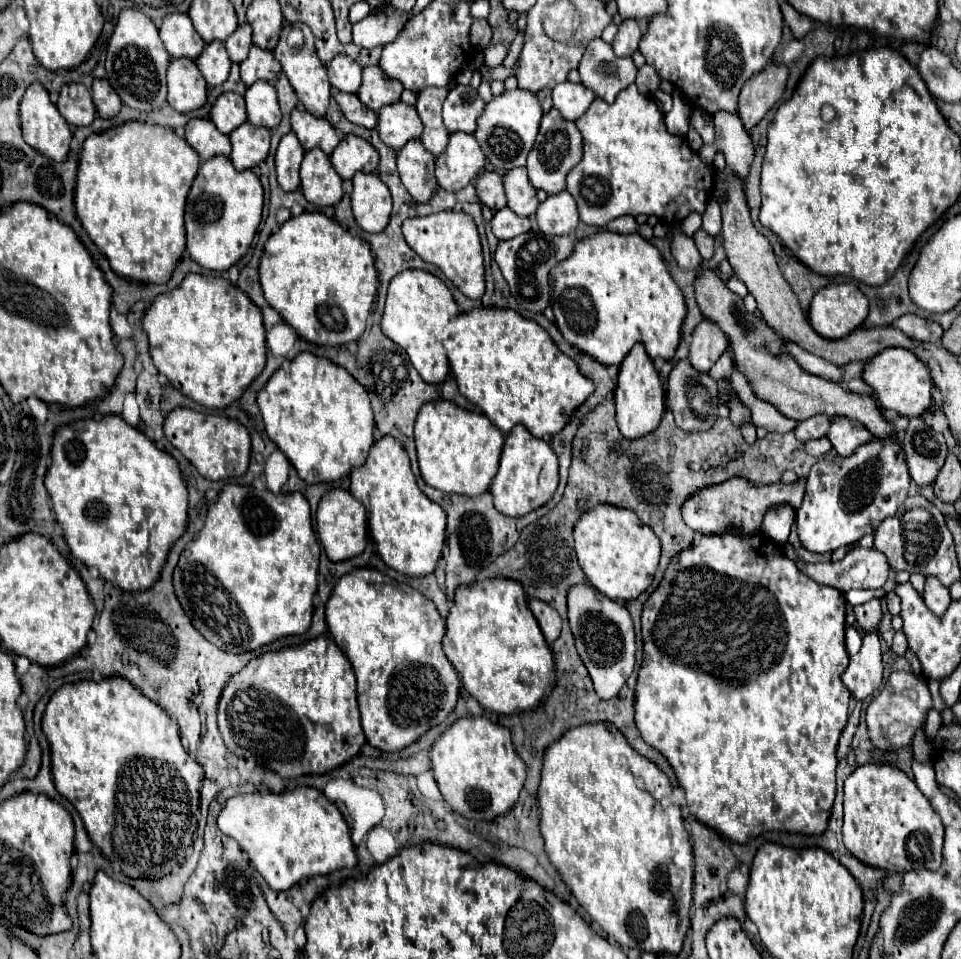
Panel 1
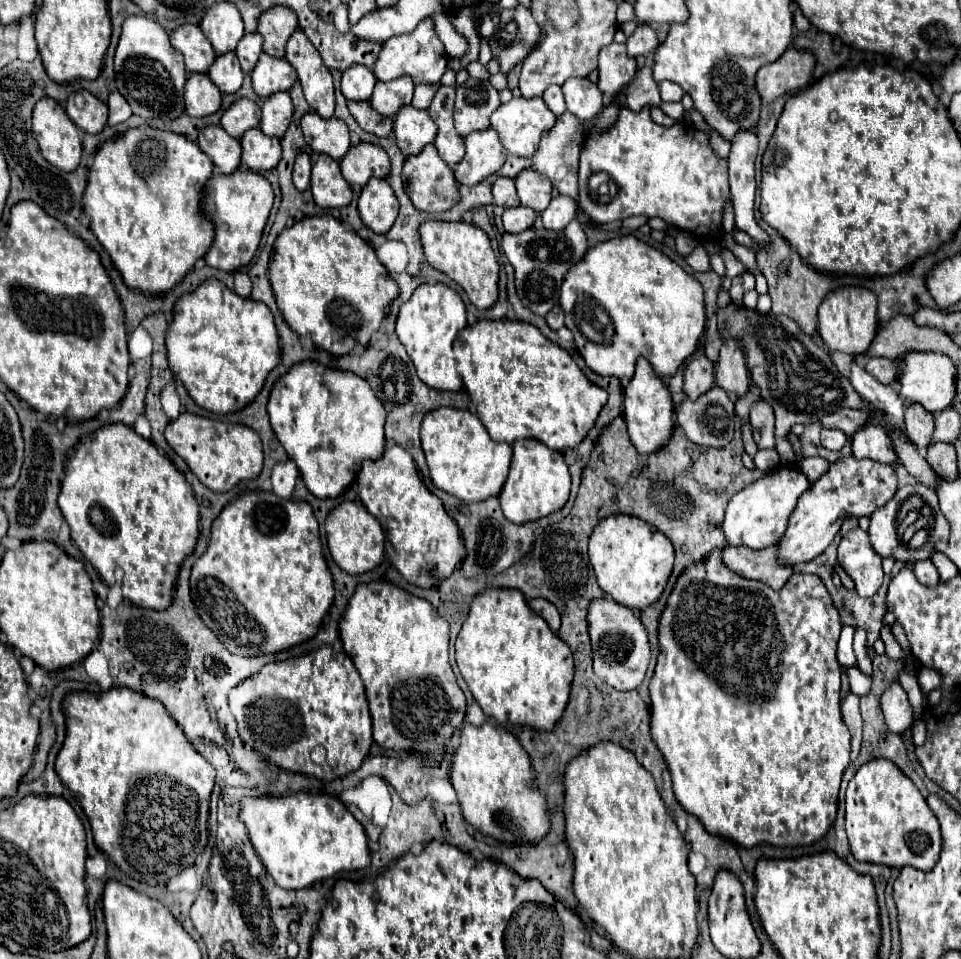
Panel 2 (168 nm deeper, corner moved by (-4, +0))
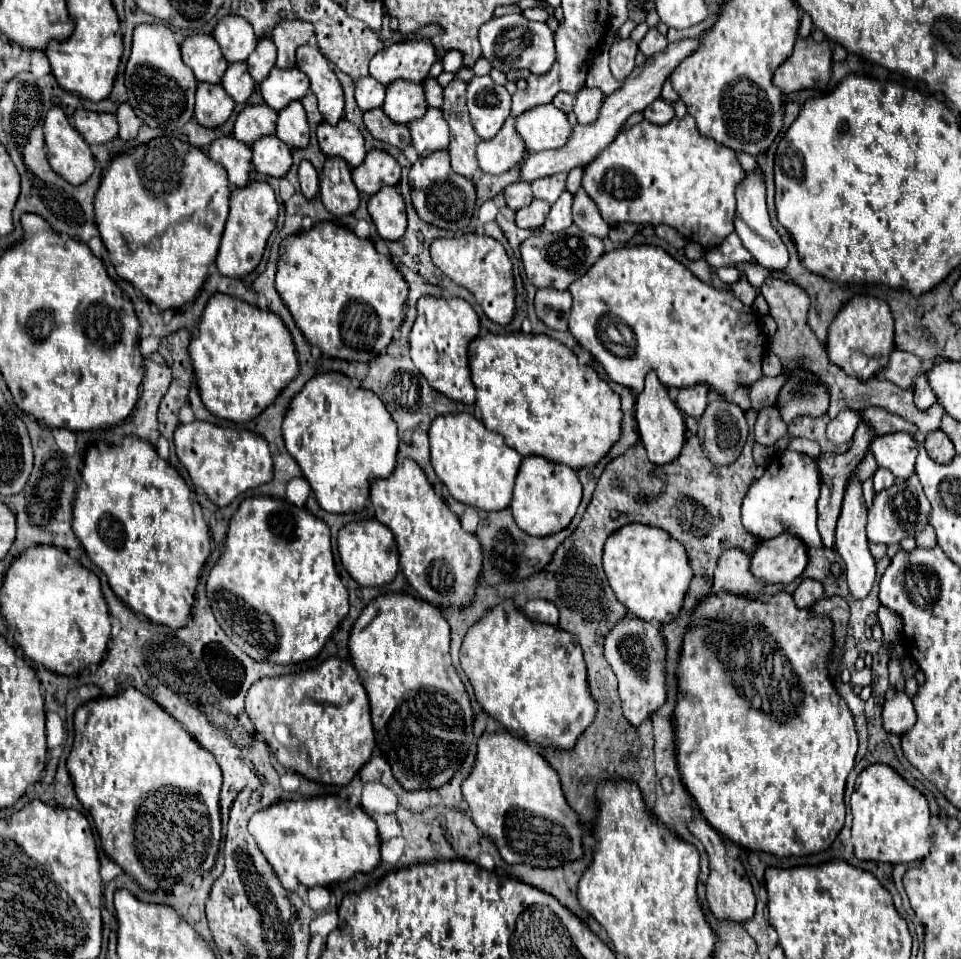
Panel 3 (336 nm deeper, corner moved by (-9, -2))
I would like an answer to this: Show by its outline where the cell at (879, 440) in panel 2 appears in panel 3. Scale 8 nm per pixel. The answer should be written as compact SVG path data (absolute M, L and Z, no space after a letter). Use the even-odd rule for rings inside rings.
M908 432L876 436L870 444L870 452L874 452L878 464L892 470L898 480L908 480L914 472L918 450L914 436Z

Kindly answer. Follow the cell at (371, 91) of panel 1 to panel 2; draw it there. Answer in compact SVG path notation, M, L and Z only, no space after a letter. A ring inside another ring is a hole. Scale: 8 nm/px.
M409 76L391 80L391 82L377 80L373 96L369 102L381 116L395 116L395 112L401 106L411 104L413 90L415 90L415 84L411 84Z

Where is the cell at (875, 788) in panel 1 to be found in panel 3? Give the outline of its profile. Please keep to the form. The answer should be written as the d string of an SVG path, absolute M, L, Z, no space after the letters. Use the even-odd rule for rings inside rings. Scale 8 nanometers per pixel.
M872 764L856 778L856 790L854 790L852 798L850 798L850 808L852 808L852 816L854 816L852 842L854 842L854 854L856 854L858 860L888 862L888 864L908 864L908 862L922 860L924 856L928 856L930 846L932 846L928 802L914 786L910 786L890 766Z

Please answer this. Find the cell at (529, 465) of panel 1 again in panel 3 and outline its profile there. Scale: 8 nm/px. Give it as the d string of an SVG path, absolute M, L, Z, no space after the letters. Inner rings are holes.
M524 458L516 476L512 512L516 524L536 538L544 538L548 534L556 534L570 526L572 518L578 512L582 500L582 486L578 474L564 464L548 462L544 458Z

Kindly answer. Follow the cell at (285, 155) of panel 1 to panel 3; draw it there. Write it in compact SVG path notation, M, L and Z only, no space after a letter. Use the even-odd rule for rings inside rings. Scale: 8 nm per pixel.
M302 162L300 164L300 186L302 186L302 194L306 196L306 200L312 200L318 194L318 172L314 170L314 166L310 162Z

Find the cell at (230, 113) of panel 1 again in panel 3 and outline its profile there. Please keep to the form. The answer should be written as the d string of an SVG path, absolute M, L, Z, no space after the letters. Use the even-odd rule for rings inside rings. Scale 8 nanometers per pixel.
M266 104L246 106L234 124L234 138L252 146L260 136L270 136L276 132L278 112Z

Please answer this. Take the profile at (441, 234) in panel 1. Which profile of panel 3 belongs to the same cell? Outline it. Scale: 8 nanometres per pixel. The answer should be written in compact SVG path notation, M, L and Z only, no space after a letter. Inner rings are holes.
M464 234L460 238L440 238L430 246L432 262L458 286L470 290L476 296L476 302L482 306L486 316L496 324L510 324L516 314L516 288L512 262L500 242L490 236Z

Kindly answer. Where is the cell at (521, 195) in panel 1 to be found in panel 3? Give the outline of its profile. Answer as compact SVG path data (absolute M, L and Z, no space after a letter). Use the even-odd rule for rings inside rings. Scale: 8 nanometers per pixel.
M552 174L550 178L538 178L536 182L530 182L534 198L554 204L560 198L560 194L566 190L566 176L568 174Z

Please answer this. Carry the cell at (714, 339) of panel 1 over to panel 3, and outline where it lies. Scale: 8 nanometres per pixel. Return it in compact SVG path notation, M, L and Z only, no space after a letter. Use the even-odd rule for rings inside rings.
M690 386L690 388L682 388L678 392L678 398L676 398L676 404L678 408L692 416L692 418L700 418L700 414L704 414L704 408L706 408L706 396L708 396L708 388L706 386Z

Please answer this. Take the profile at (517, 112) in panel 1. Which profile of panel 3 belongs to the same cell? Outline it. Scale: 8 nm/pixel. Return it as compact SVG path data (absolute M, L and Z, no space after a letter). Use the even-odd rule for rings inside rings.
M554 104L536 106L516 118L516 130L524 138L526 148L532 152L562 148L572 136L572 126L562 110Z

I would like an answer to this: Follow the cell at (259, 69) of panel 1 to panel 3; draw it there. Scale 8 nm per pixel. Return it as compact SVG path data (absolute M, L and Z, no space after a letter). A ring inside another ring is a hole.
M274 68L260 86L260 94L272 110L282 110L290 102L302 100L308 94L308 90L310 90L308 76L298 68L290 70Z

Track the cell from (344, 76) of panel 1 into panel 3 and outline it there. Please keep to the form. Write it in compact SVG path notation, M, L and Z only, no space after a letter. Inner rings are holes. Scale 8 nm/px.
M372 76L360 78L356 82L356 102L362 112L380 108L384 104L384 96L386 96L386 88Z

